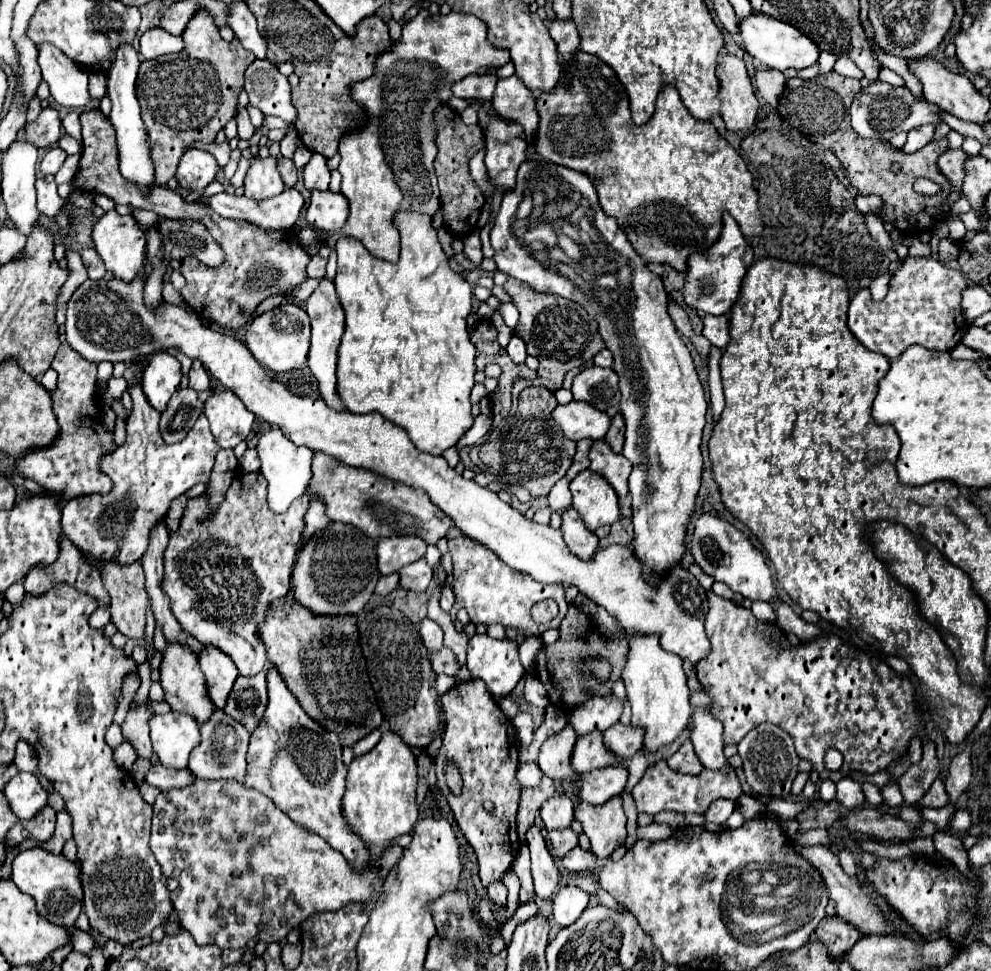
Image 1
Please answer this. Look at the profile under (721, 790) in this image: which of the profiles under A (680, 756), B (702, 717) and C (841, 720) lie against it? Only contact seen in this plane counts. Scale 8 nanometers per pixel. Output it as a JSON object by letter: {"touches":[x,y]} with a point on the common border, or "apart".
{"A":{"touches":[679,771]},"B":{"touches":[715,769]},"C":"apart"}

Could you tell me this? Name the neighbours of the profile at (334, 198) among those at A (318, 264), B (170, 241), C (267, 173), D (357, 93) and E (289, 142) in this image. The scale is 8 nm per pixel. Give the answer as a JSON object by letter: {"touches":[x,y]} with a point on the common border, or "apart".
{"A":"apart","B":"apart","C":"apart","D":{"touches":[348,207]},"E":"apart"}

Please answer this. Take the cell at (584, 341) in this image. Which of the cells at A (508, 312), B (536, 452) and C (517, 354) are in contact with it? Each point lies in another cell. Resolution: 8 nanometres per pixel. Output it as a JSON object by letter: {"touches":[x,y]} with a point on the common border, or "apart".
{"A":{"touches":[518,313]},"B":{"touches":[544,387]},"C":{"touches":[523,340]}}

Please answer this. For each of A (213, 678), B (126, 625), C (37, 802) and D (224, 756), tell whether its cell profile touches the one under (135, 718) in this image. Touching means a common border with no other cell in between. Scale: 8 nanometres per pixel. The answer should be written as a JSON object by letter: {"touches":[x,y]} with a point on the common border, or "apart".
{"A":"apart","B":"apart","C":"apart","D":"apart"}

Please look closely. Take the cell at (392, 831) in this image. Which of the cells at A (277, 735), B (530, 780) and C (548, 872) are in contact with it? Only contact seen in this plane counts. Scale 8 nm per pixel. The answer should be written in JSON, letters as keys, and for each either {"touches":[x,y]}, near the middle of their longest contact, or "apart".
{"A":{"touches":[342,814]},"B":"apart","C":"apart"}

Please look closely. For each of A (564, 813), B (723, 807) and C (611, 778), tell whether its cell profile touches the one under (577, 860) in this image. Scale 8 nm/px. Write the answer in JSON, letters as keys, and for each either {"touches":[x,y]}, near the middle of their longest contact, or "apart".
{"A":"apart","B":"apart","C":"apart"}

